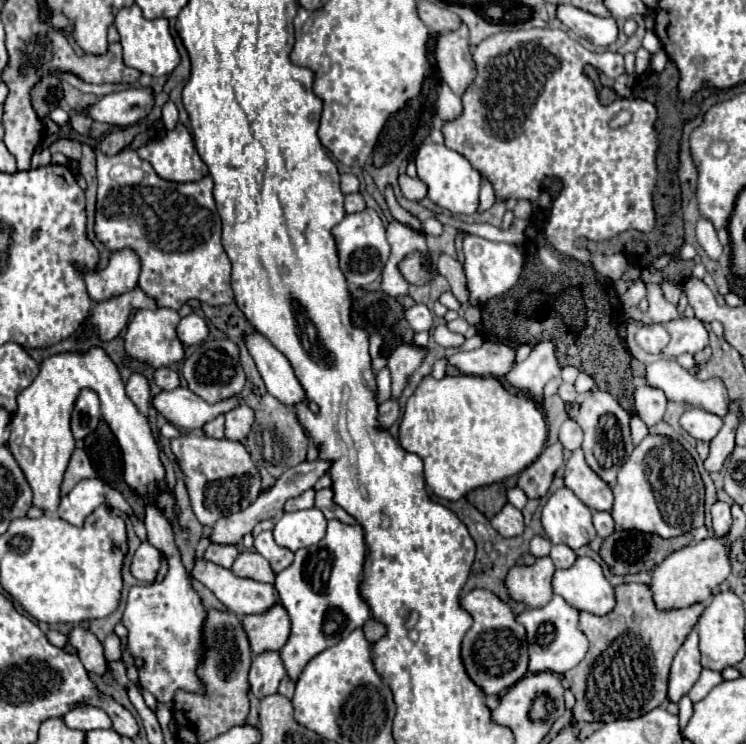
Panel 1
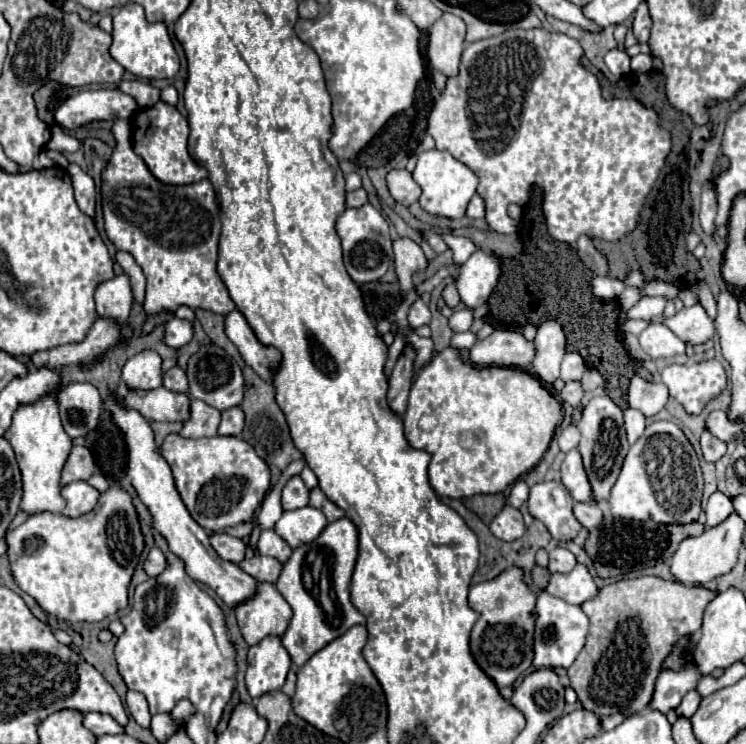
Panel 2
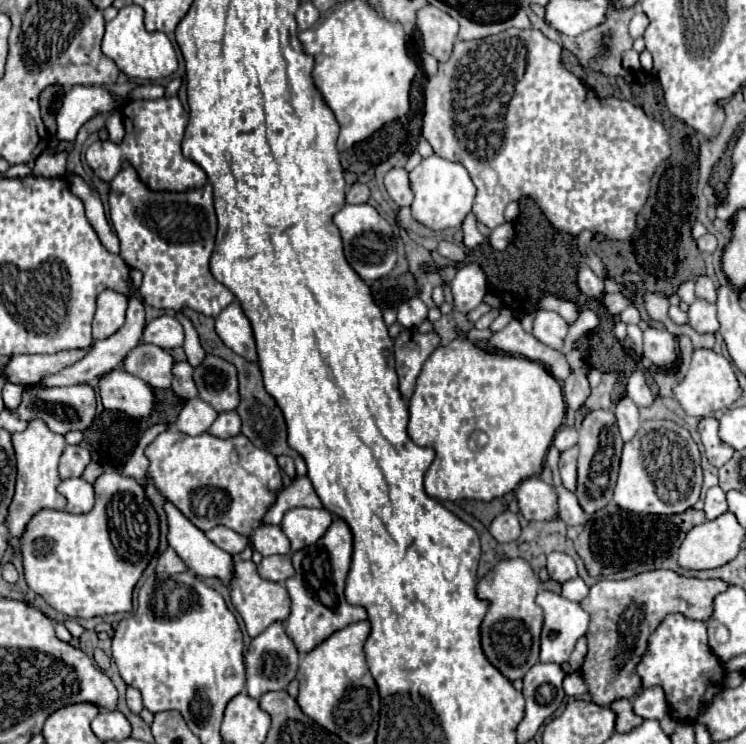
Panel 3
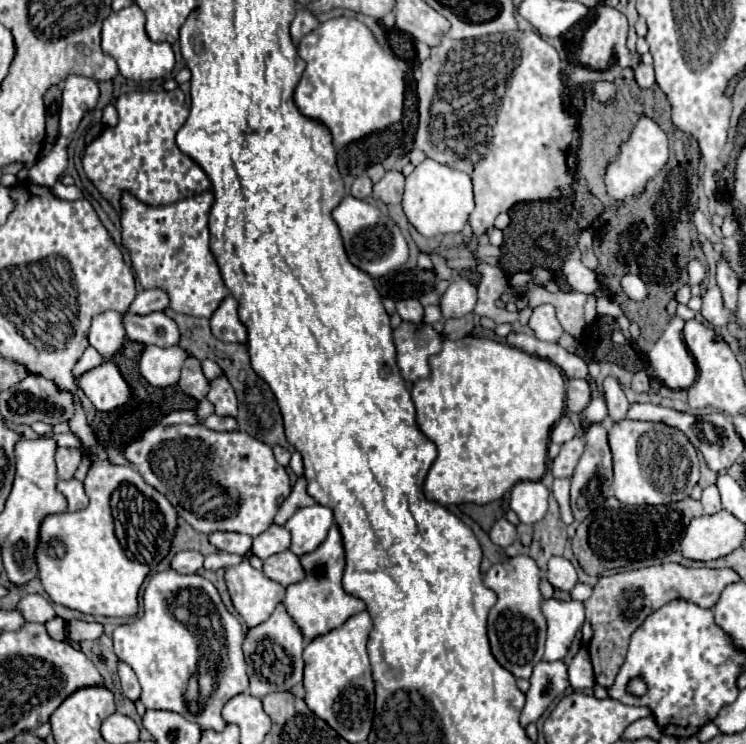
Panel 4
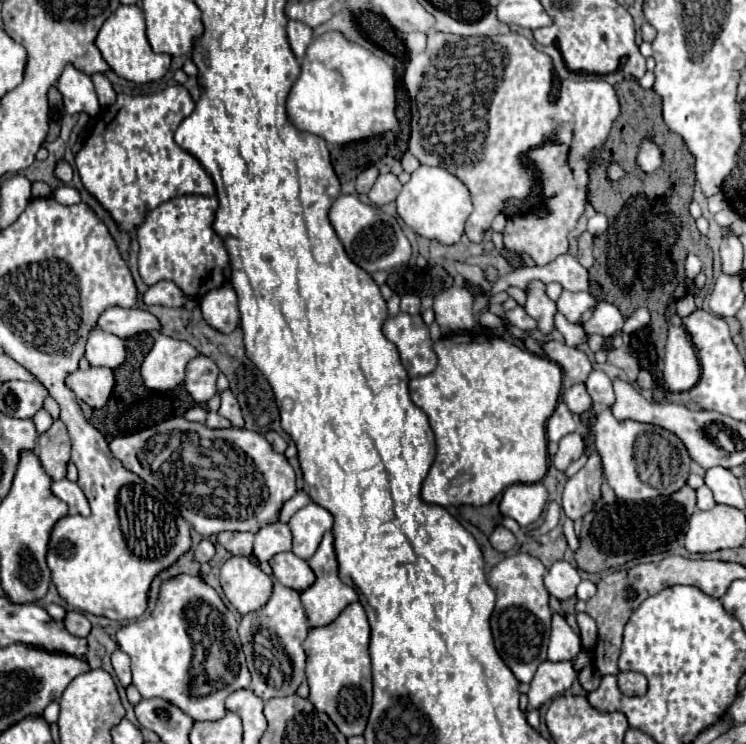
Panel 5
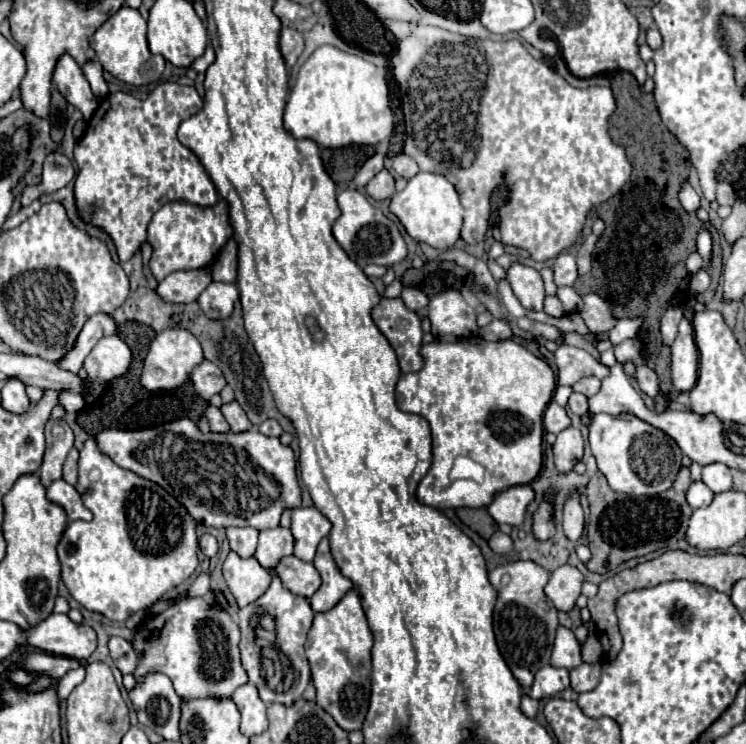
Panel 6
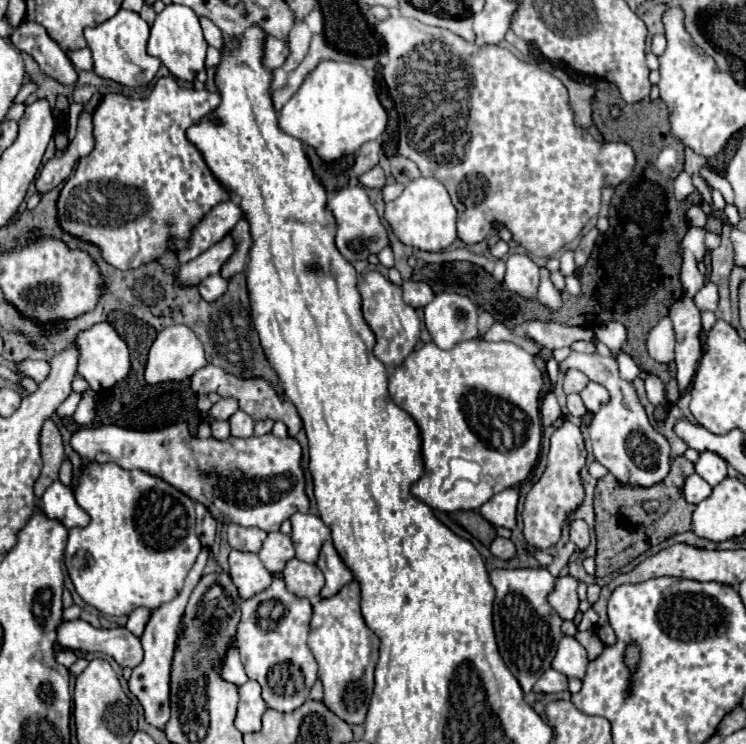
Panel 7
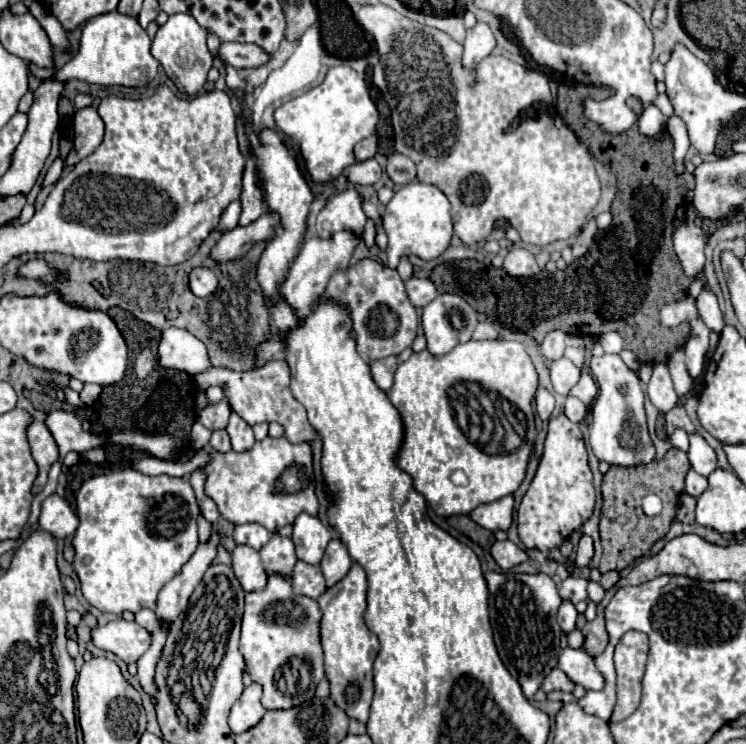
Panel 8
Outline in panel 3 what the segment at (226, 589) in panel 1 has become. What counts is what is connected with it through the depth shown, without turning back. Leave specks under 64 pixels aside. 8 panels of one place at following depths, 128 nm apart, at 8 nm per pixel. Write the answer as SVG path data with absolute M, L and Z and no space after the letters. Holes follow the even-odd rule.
M32 420L28 428L20 434L12 434L12 444L16 450L16 464L18 464L18 478L16 478L16 494L12 498L12 504L8 508L6 516L6 526L10 532L10 548L20 554L20 538L30 522L30 518L40 512L42 508L54 508L54 510L64 510L66 498L58 494L58 458L64 452L64 436L54 434L46 428L42 420ZM170 502L166 504L168 512L168 542L186 562L186 566L200 578L216 576L224 582L232 576L230 554L214 546L202 530L198 530L178 508Z

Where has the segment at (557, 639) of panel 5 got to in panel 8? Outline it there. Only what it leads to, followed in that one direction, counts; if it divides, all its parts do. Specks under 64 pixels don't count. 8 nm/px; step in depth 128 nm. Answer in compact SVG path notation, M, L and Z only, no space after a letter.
M566 648L560 654L558 666L560 666L560 670L566 672L566 676L574 684L584 686L586 690L602 690L604 688L604 676L596 670L594 660L584 650Z

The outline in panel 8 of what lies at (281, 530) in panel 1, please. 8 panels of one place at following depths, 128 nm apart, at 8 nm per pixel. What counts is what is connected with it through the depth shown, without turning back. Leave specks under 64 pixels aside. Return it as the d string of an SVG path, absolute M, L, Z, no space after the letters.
M300 514L296 518L292 542L296 546L298 560L306 564L320 564L330 538L332 538L332 532L316 516Z

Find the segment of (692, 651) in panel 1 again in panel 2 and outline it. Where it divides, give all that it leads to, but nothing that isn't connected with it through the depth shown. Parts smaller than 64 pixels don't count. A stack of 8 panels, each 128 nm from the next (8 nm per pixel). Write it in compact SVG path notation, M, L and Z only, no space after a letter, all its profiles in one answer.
M694 664L684 666L680 672L674 670L662 670L660 678L656 680L656 690L652 694L652 702L648 704L650 710L660 710L662 714L674 710L680 700L692 690L696 688L698 680L700 680L700 672Z

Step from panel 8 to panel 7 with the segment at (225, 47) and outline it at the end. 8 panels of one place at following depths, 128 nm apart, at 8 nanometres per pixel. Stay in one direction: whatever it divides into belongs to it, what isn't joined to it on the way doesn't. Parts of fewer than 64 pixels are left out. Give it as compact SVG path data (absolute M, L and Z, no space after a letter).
M268 36L262 44L262 62L268 70L274 70L278 66L284 64L288 56L288 50L286 50L286 40L276 40L272 36Z

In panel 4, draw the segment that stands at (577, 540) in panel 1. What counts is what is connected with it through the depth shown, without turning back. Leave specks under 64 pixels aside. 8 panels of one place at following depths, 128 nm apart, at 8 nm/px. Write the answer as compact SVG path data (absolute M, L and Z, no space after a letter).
M518 482L510 492L510 508L522 524L540 522L548 510L548 494L542 482Z

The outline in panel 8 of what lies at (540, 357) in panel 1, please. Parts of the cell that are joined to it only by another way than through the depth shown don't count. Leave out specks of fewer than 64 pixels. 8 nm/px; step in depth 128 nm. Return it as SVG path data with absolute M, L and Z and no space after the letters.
M512 248L504 258L504 270L512 276L534 276L540 272L534 254L526 248Z

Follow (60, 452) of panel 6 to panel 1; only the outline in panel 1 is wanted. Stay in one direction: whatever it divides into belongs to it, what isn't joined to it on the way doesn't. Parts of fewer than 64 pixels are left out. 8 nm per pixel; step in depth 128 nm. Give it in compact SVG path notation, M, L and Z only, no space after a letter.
M74 450L72 458L70 458L70 464L66 468L66 474L64 474L64 482L62 482L62 494L68 494L68 490L72 490L72 486L76 486L80 480L84 478L94 478L96 472L90 464L90 458L84 450Z

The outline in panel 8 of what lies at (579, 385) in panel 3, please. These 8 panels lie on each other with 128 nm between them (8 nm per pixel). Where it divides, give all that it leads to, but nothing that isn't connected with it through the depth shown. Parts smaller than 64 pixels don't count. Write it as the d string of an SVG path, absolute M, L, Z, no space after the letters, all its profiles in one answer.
M572 396L566 398L566 410L564 410L564 414L566 414L574 424L578 424L578 422L584 420L586 410L588 410L588 408L586 408L578 398L572 398Z

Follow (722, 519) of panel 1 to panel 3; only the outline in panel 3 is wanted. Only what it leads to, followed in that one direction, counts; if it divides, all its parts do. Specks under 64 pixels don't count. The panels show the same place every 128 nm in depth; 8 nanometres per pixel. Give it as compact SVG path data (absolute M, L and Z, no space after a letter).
M714 486L706 492L706 498L704 498L704 512L706 512L706 520L714 520L718 518L720 514L724 514L728 510L728 504L726 504L726 494L720 486Z

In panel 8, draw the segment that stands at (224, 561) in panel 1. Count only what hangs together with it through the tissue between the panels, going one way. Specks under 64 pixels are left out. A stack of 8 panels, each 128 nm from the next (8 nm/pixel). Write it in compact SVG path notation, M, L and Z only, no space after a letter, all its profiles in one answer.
M256 522L240 524L234 528L236 544L246 544L246 546L252 546L254 550L260 550L264 544L268 544L270 538L272 538L272 532L264 530L264 526L260 526Z

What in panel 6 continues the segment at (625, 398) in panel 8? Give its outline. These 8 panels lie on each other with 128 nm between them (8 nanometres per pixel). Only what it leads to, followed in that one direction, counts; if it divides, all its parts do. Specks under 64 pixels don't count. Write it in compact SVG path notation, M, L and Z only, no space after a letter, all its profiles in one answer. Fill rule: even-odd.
M562 344L554 352L554 358L556 358L557 385L572 387L582 376L604 378L604 376L608 376L608 370L610 370L608 366L604 366L600 360L596 360L586 350L566 346L566 344ZM632 414L600 418L600 424L590 424L588 440L590 440L592 454L598 462L598 470L606 476L614 492L622 492L630 496L664 492L672 486L678 468L682 466L682 452L678 446L676 446L676 460L674 460L674 440Z

